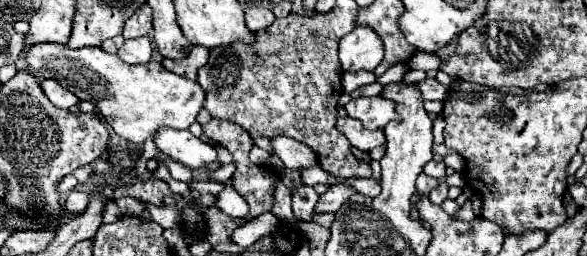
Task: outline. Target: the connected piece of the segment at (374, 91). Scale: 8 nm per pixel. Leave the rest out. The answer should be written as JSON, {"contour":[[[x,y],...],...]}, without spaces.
{"contour":[[[374,82],[374,84],[368,84],[368,86],[356,88],[350,96],[352,96],[352,98],[356,98],[356,96],[378,96],[382,90],[384,90],[384,86],[382,86],[380,82]]]}

